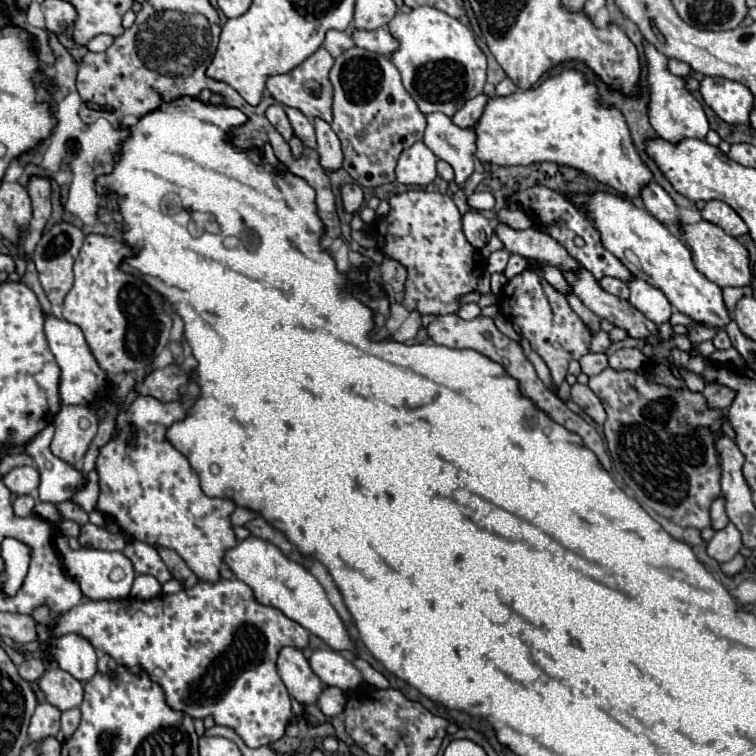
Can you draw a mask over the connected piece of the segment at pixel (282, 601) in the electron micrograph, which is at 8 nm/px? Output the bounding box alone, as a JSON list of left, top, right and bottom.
[225,535,355,653]

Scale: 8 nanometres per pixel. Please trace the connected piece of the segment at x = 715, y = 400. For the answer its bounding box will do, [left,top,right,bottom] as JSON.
[703,385,735,409]

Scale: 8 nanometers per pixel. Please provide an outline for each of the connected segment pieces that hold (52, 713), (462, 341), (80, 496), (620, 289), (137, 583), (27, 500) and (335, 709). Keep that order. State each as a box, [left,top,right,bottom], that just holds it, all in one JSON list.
[[29,701,61,739],[427,315,611,471],[71,471,99,513],[599,277,629,299],[131,575,161,599],[13,495,35,517],[319,687,347,717]]

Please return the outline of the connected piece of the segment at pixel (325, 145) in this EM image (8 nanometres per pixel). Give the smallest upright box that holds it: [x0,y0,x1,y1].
[313,119,343,171]

